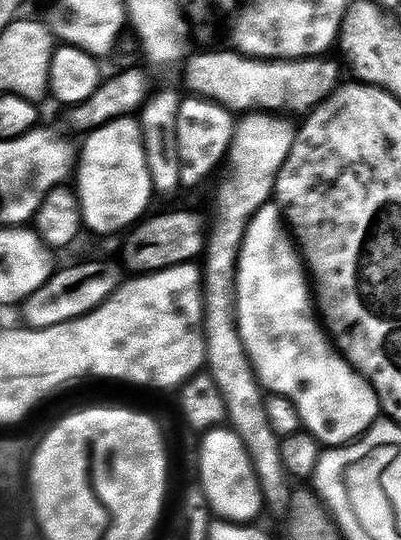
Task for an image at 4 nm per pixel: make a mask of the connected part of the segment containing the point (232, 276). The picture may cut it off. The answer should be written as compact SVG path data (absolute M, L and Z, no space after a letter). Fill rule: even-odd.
M248 112L237 121L232 148L226 159L227 165L232 165L232 171L220 190L220 216L208 235L208 249L202 262L206 366L214 384L218 384L218 392L222 392L222 400L226 400L227 425L242 440L254 464L265 507L282 516L289 513L294 486L282 464L280 438L274 428L270 428L270 420L266 416L266 391L260 385L256 368L240 335L236 319L236 269L240 266L240 249L249 221L263 206L273 201L276 177L282 164L286 164L286 156L290 156L290 148L296 139L297 127L287 121L291 122L287 117L272 112Z

